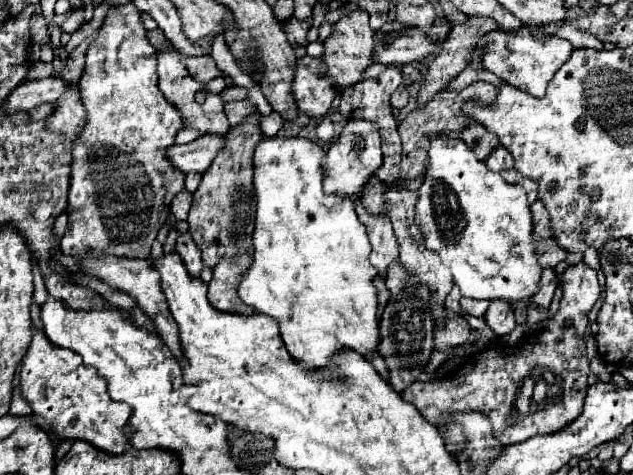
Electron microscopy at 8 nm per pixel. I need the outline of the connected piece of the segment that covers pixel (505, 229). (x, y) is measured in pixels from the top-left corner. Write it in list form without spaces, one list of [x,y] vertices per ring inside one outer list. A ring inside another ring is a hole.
[[[431,135],[427,151],[427,169],[419,187],[419,199],[415,203],[415,223],[423,235],[423,243],[429,251],[435,251],[441,261],[451,269],[455,285],[465,297],[473,299],[505,299],[509,303],[533,297],[541,267],[537,263],[535,245],[531,239],[533,221],[527,203],[525,189],[501,179],[499,173],[487,169],[483,161],[461,139],[445,139],[445,135]]]

